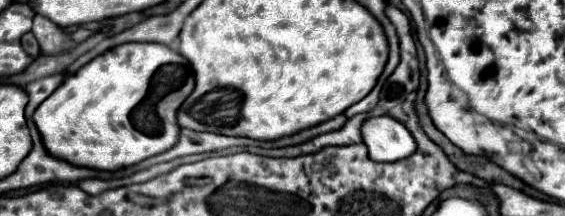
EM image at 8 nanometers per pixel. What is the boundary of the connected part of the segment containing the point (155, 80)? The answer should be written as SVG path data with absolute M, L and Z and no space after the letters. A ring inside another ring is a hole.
M124 43L104 55L92 59L64 83L36 109L34 123L40 131L48 153L78 167L116 171L136 165L152 155L168 151L180 135L176 125L176 111L194 89L194 75L190 63L166 45L156 43Z

